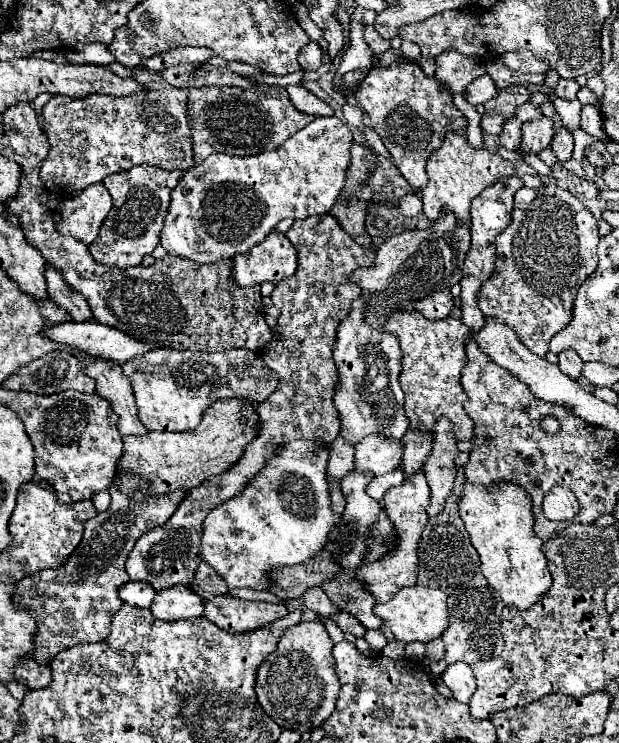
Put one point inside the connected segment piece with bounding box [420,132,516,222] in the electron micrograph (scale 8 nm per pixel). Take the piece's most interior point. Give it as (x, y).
(457, 172)

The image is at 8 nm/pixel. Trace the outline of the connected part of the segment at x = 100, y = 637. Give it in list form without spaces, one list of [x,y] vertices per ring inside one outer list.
[[[112,484],[108,492],[112,498],[108,510],[84,524],[82,542],[62,568],[44,570],[16,582],[16,604],[38,612],[40,630],[36,636],[36,650],[32,654],[40,664],[50,664],[58,652],[72,646],[104,642],[108,638],[112,614],[122,606],[118,586],[128,582],[128,574],[124,570],[128,554],[142,534],[156,526],[164,526],[176,512],[176,506],[188,496],[188,492],[176,490],[164,496],[152,496],[138,506],[128,498],[128,494],[120,492],[118,484]]]

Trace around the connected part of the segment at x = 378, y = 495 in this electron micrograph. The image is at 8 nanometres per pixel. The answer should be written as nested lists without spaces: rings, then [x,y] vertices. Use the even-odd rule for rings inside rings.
[[[392,470],[392,472],[388,472],[388,474],[382,474],[382,476],[374,476],[372,478],[372,482],[368,484],[368,488],[366,488],[366,494],[370,496],[370,498],[374,498],[374,500],[382,500],[382,496],[386,494],[386,490],[388,488],[392,488],[392,486],[396,486],[396,484],[402,484],[402,480],[404,480],[404,472],[402,470]]]

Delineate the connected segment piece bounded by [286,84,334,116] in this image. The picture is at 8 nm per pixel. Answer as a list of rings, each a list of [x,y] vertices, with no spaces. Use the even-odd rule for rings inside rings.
[[[300,84],[296,86],[286,86],[286,92],[290,96],[290,102],[302,112],[302,114],[312,114],[312,116],[332,116],[334,110],[318,100],[314,94],[304,90]]]

